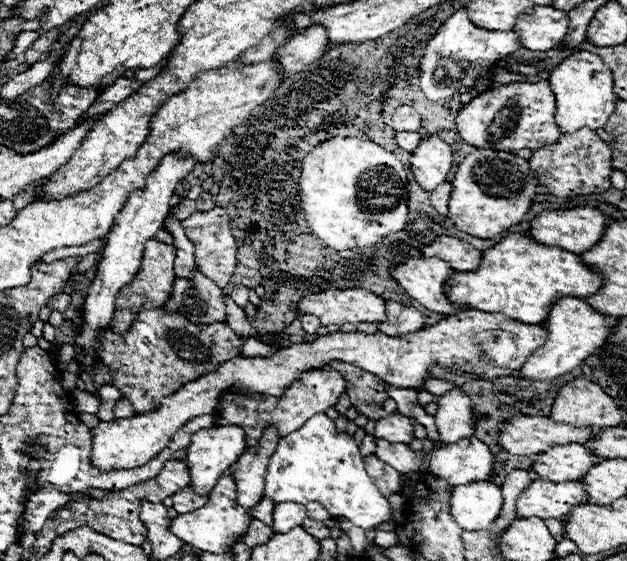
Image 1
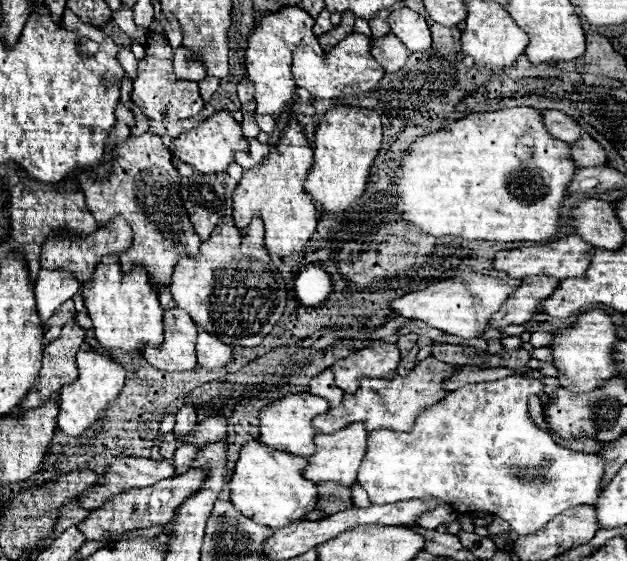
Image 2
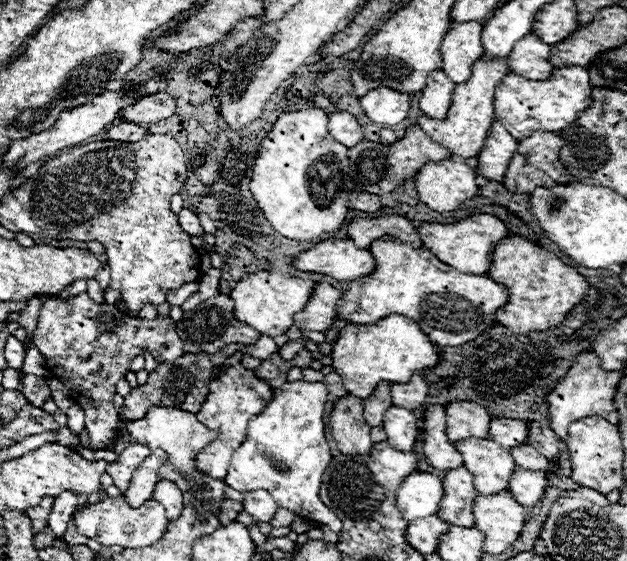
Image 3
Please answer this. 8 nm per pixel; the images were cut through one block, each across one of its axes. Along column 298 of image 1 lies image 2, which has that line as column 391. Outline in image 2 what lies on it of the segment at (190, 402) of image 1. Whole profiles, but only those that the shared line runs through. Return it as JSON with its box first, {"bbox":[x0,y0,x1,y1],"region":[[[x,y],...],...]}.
{"bbox":[334,342,400,392],"region":[[[374,342],[368,348],[334,362],[334,380],[344,392],[354,392],[358,388],[360,376],[386,378],[396,372],[398,362],[400,352],[396,344]]]}

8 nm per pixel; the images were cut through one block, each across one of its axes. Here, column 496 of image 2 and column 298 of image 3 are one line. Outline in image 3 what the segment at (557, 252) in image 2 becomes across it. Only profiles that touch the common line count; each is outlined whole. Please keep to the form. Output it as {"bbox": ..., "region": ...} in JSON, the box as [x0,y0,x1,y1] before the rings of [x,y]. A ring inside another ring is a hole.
{"bbox":[292,238,376,282],"region":[[[350,238],[344,240],[322,240],[314,244],[310,250],[296,254],[292,266],[302,272],[318,272],[332,276],[336,280],[352,282],[360,276],[368,276],[374,272],[376,262],[368,250],[360,250],[354,246]],[[340,242],[340,244],[332,244]]]}

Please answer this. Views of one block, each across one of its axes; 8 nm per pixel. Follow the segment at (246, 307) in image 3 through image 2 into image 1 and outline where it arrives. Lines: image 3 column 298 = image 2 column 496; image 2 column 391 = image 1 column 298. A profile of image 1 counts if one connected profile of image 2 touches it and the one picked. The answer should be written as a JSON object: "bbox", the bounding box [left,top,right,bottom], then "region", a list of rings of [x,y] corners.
{"bbox":[298,290,386,326],"region":[[[326,290],[320,294],[310,294],[298,302],[302,314],[316,316],[322,326],[330,324],[360,324],[360,322],[386,322],[386,300],[364,290]]]}

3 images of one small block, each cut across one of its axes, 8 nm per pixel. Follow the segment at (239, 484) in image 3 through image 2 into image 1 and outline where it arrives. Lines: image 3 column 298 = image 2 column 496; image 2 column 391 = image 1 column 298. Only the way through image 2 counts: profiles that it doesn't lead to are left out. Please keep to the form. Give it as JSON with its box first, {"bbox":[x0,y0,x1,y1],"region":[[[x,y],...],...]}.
{"bbox":[264,414,392,530],"region":[[[326,414],[312,416],[298,432],[280,438],[268,464],[264,488],[266,496],[276,504],[320,502],[332,516],[346,516],[354,526],[364,530],[392,522],[390,502],[378,492],[366,474],[364,460],[354,438],[346,432],[338,434],[336,424]]]}

